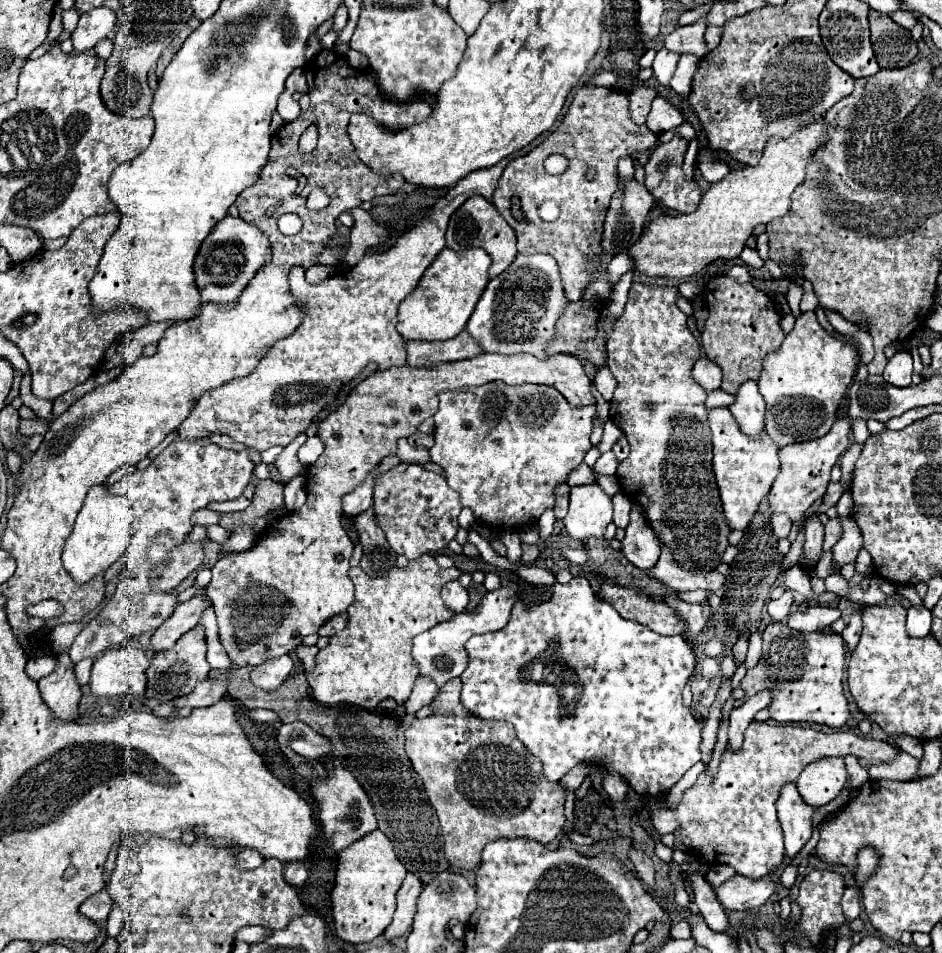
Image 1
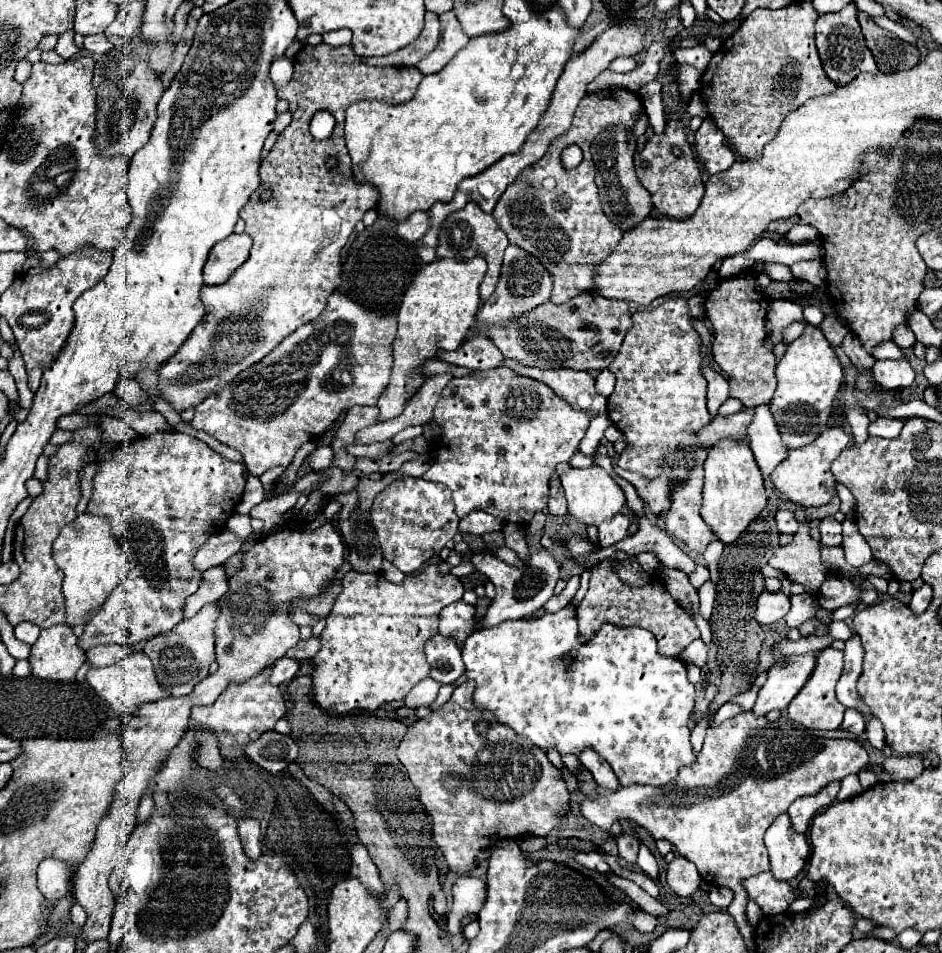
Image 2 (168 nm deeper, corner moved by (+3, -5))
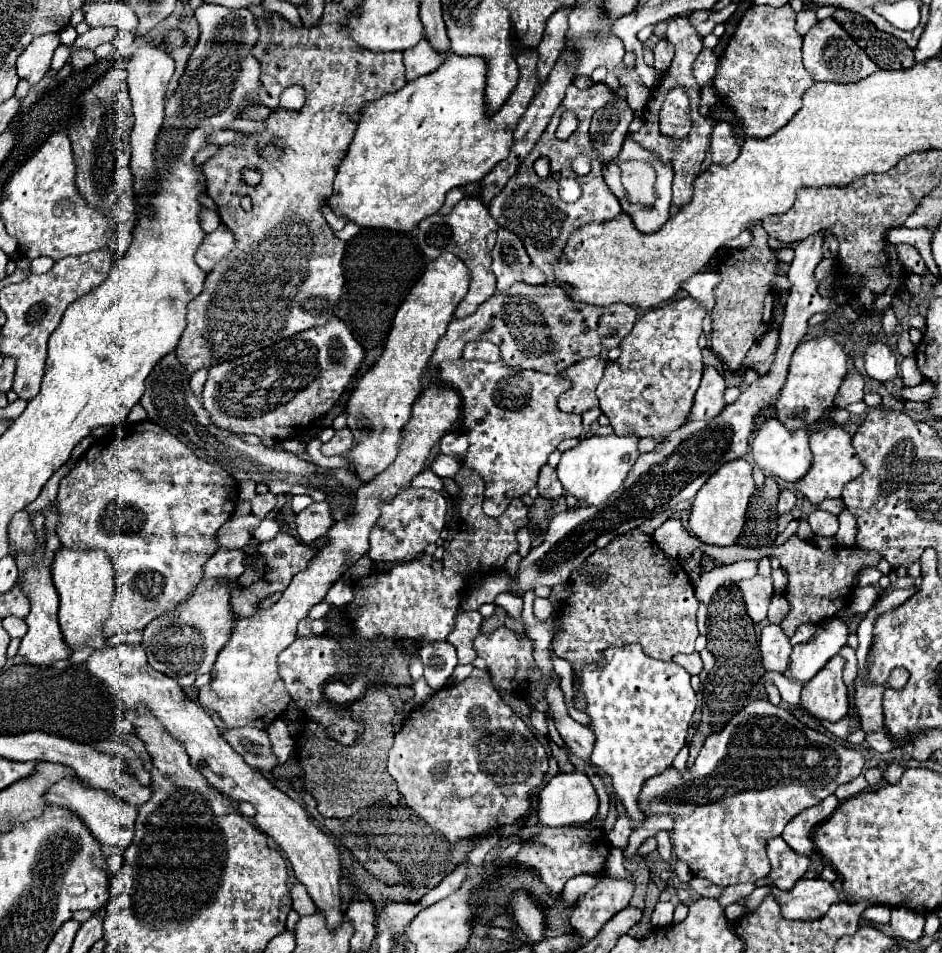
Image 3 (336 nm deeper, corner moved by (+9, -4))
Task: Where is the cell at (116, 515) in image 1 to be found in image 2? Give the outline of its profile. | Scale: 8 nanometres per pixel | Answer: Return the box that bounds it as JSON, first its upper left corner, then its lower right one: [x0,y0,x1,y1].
[53,513,127,625]

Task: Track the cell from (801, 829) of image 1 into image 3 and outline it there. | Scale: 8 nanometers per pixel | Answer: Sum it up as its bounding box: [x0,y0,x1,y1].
[765,836,809,890]

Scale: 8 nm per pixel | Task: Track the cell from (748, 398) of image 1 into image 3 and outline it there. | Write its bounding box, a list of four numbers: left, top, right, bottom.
[751,418,811,482]

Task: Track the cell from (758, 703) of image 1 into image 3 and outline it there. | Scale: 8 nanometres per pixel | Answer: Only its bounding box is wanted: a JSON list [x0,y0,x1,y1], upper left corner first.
[783,618,849,682]

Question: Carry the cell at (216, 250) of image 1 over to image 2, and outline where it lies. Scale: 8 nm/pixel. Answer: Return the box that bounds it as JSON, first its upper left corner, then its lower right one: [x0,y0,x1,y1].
[203,233,251,285]

